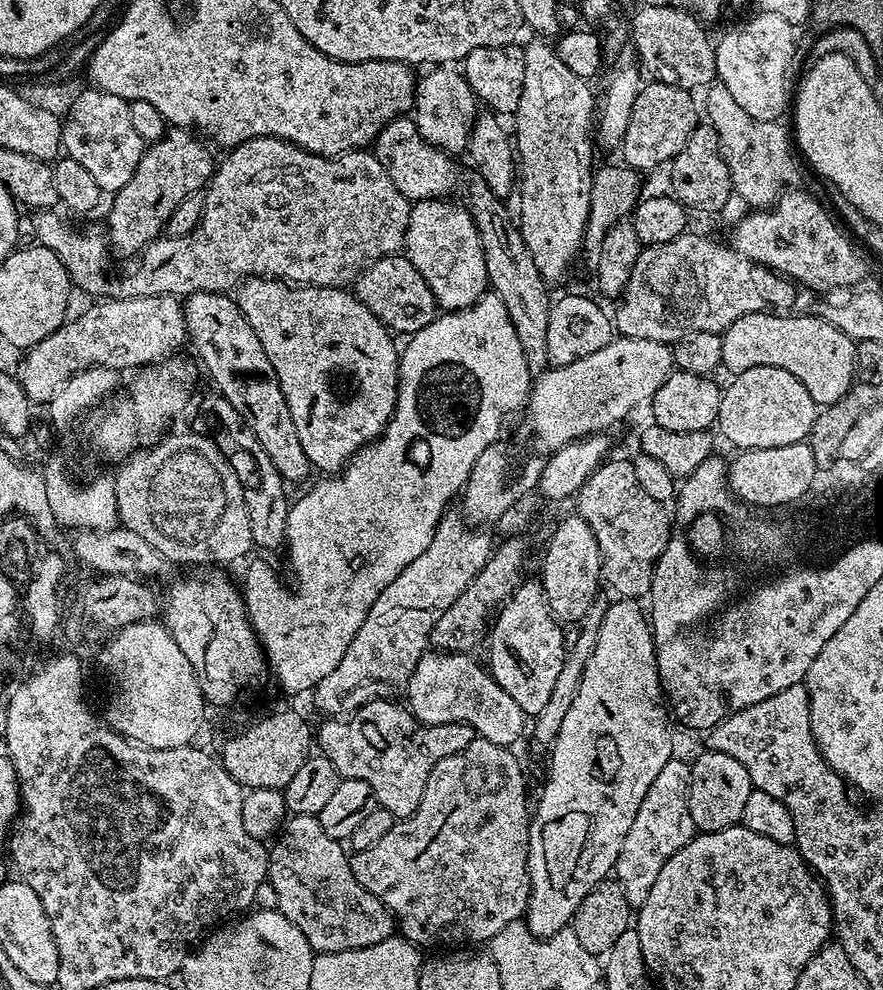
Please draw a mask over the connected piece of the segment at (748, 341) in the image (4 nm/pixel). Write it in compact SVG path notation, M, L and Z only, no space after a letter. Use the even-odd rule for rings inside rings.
M769 312L746 314L722 333L720 349L723 367L728 367L729 373L745 372L754 366L778 366L778 370L794 374L794 378L798 378L798 382L806 386L806 394L810 394L817 406L838 402L850 390L858 376L858 357L854 341L842 334L842 330L817 316L775 316Z

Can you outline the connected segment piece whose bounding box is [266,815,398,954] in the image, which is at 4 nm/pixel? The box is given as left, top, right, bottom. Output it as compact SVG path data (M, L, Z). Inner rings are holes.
M289 815L272 842L266 880L277 894L278 911L306 934L313 953L374 946L397 931L391 910L356 881L349 853L320 829L317 817Z

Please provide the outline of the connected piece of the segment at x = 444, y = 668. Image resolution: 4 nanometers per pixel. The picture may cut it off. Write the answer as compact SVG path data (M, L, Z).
M425 651L408 680L406 702L409 711L421 724L440 725L452 719L461 720L471 725L481 739L511 747L526 732L522 706L510 698L481 663L479 665L470 657L467 653Z

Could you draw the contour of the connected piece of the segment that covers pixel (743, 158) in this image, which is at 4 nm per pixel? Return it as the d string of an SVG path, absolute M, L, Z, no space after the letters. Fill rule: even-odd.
M723 86L709 87L706 94L706 120L720 136L720 149L730 170L733 193L737 197L741 196L746 203L752 204L748 206L756 210L763 210L775 204L789 186L795 185L792 183L800 176L799 170L796 169L798 156L794 151L789 129L787 132L782 126L783 123L777 121L759 121L752 118L738 106L729 90Z

